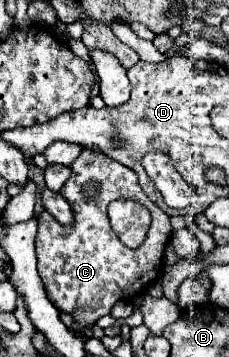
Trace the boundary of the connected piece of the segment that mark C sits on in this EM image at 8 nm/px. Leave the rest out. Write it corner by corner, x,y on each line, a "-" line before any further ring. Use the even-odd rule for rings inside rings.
82,149
80,159
72,163
72,175
60,189
60,195
72,205
72,229
60,225
46,210
38,216
38,271
46,285
50,301
66,313
72,313
80,325
94,325
102,315
108,315
120,299
130,299
138,289
146,291
158,277
164,245
170,235
170,217
154,205
142,191
132,169
108,159
104,153
-
116,199
132,199
144,205
152,215
150,231
138,249
128,249
110,227
108,205

